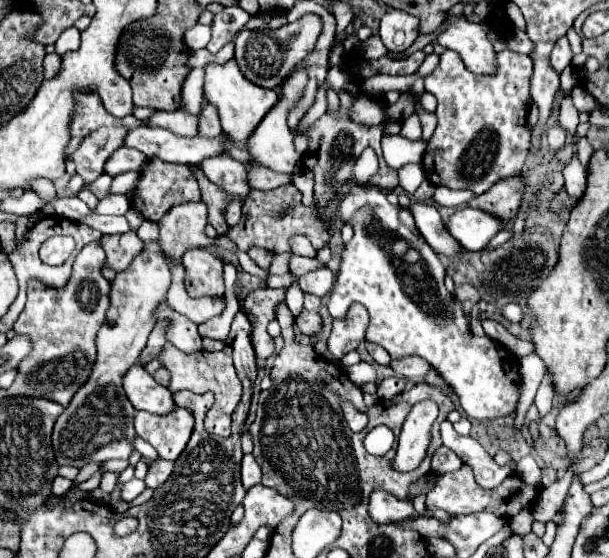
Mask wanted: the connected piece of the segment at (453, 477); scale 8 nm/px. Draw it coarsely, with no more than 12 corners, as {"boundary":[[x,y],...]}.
{"boundary":[[469,465],[437,475],[427,509],[449,515],[491,511],[513,517],[539,485],[509,475],[497,489],[477,485]]}

